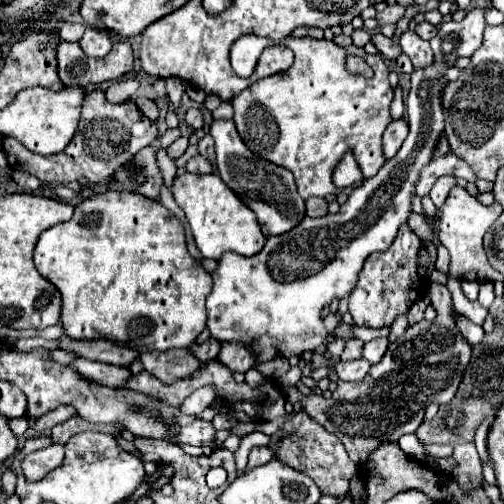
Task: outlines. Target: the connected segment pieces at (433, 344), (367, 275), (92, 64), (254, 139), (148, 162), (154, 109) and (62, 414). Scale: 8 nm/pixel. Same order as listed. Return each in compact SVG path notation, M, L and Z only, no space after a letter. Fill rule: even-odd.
M432 282L428 286L428 296L432 298L432 306L436 308L436 318L432 322L422 320L422 322L410 326L402 336L398 336L394 342L390 342L384 358L376 366L370 368L370 372L364 376L364 380L360 380L360 382L342 382L340 380L330 398L324 398L324 396L318 396L318 394L304 396L302 392L298 392L296 386L290 386L286 390L286 400L298 402L302 406L302 410L314 422L324 426L328 432L336 432L336 436L346 446L350 460L356 462L356 464L366 462L370 452L380 446L380 440L382 442L384 440L386 442L398 442L398 438L402 434L416 432L416 428L422 424L424 410L432 402L432 398L440 398L440 404L448 404L458 390L462 374L464 374L464 370L470 362L472 346L460 336L460 332L456 328L452 298L450 298L448 288L444 284Z
M404 224L386 252L376 252L368 256L364 268L358 276L356 288L350 294L350 314L356 326L366 328L382 328L390 326L396 316L408 314L410 306L422 296L422 284L418 278L418 250L422 240L412 230L412 246L410 246L410 226Z
M126 40L116 42L110 54L100 60L88 58L76 42L60 42L56 48L56 60L58 76L64 82L64 86L114 82L132 72L134 66L132 46Z
M286 36L282 44L294 50L294 64L286 72L256 80L230 102L234 106L234 124L244 144L268 162L288 168L296 176L298 192L304 200L342 192L332 184L332 172L346 152L354 154L364 178L374 176L386 162L382 134L392 122L390 102L394 98L388 82L390 68L382 56L368 56L358 46L342 48L332 40L310 36ZM350 54L368 62L374 70L372 80L348 72L346 58Z
M152 146L142 148L136 158L120 166L114 172L114 178L130 192L138 192L152 200L160 198L160 190L164 186L164 178L156 162L156 150Z
M136 98L136 106L140 108L140 112L146 116L146 118L150 118L150 120L158 120L158 114L160 114L160 110L158 110L158 106L156 106L156 102L154 100L150 100L150 98Z
M64 404L64 406L60 406L60 408L52 410L52 412L46 412L42 418L38 418L38 420L36 420L36 424L32 426L32 432L42 434L42 432L46 432L46 430L54 428L56 424L60 424L60 422L64 422L64 420L72 418L72 416L76 416L76 408L72 408L72 406L66 406L66 404Z

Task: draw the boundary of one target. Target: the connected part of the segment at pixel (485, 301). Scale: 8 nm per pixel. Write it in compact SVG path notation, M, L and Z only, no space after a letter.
M482 282L480 284L480 294L478 294L478 302L482 306L490 306L494 300L494 284L492 282Z

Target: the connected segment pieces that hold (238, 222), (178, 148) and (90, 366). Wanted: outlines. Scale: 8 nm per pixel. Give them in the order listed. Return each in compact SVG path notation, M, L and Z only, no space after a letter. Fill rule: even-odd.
M180 174L174 180L172 194L178 206L186 212L194 240L204 258L218 260L224 252L254 256L264 248L266 236L260 230L256 214L222 182L218 174Z
M180 136L178 140L174 140L168 148L166 148L166 152L168 152L168 156L170 158L180 158L184 152L186 152L186 148L188 148L188 138L186 136Z
M78 358L72 364L72 368L76 372L80 372L84 378L94 380L98 384L112 386L112 388L124 386L132 376L130 368L126 368L126 366L114 366L114 364L104 364L98 360L84 360L84 358Z

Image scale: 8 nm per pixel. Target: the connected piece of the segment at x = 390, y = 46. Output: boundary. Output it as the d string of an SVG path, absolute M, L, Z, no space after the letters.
M380 32L372 34L372 44L378 48L378 52L386 60L392 60L392 62L396 62L396 58L402 54L402 48L398 44L394 44L390 38L386 38L384 34L380 34Z

